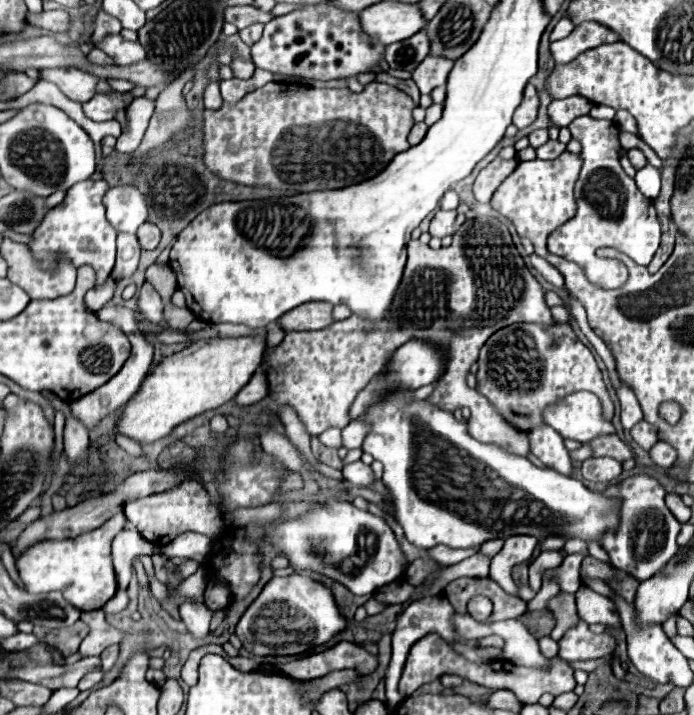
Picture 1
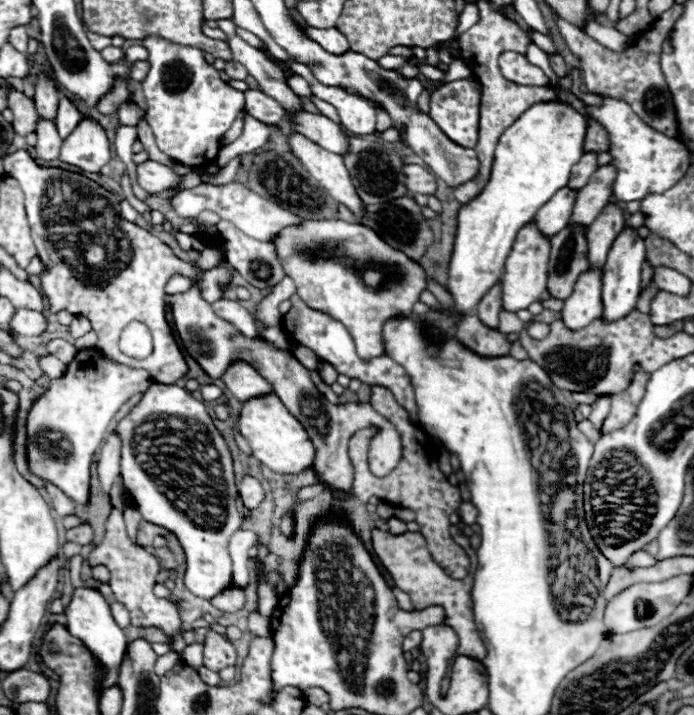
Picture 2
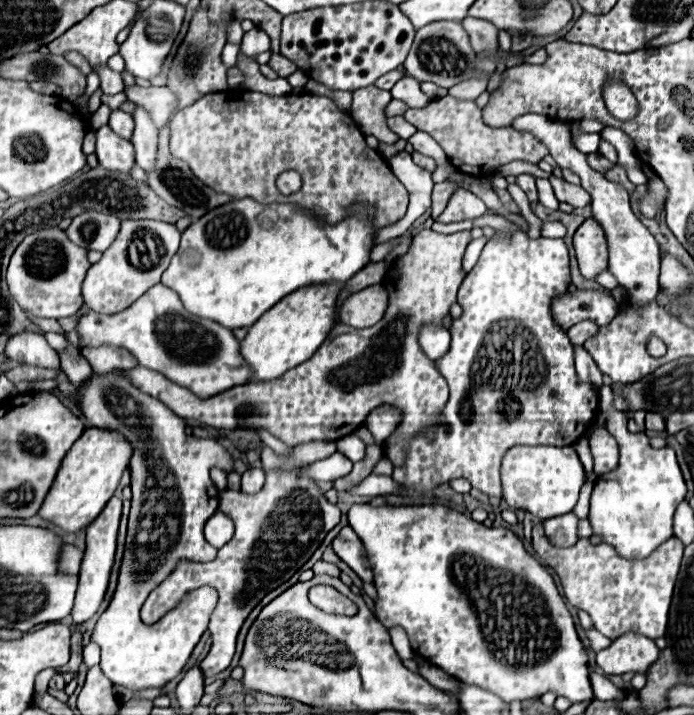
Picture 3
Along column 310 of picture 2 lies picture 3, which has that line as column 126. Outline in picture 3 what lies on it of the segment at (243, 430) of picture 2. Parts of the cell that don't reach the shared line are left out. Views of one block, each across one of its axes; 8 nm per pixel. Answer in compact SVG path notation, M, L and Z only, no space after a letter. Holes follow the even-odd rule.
M88 428L64 456L58 476L50 492L46 494L44 504L38 510L38 516L58 526L66 534L86 528L102 512L106 502L114 496L122 472L128 468L130 456L130 444L126 444L126 440L122 440L116 432Z

